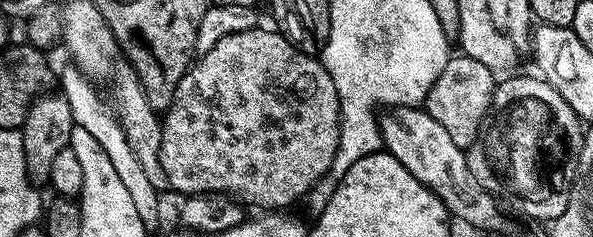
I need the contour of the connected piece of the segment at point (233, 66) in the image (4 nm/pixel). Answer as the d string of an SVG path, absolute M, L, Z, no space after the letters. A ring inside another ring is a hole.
M256 26L250 28L249 30L242 32L241 34L229 34L222 38L213 50L209 51L207 54L202 55L192 66L188 69L182 78L175 85L174 92L174 102L171 103L171 107L168 108L164 118L162 119L162 140L161 140L161 166L164 167L165 176L167 180L168 187L173 190L181 192L183 196L188 195L208 195L208 194L220 194L229 195L235 197L236 200L242 202L244 205L249 206L249 204L256 204L259 210L287 210L290 204L295 204L304 199L307 193L323 179L324 176L328 175L331 171L331 163L333 158L337 154L339 149L339 95L337 94L337 86L333 86L333 78L329 78L329 74L325 70L322 59L305 54L301 50L297 50L287 39L283 36L282 32L278 30L270 30L271 32L266 32L262 26Z

